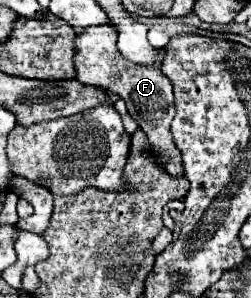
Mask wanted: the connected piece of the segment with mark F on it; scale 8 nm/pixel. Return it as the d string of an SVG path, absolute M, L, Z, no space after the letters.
M101 24L85 28L75 36L75 80L85 86L95 86L105 92L117 94L125 100L131 118L137 122L137 128L147 136L147 150L165 172L173 178L183 176L183 160L171 136L171 120L175 118L175 98L171 80L161 72L165 52L159 50L159 58L153 66L141 66L121 56L117 50L117 30L115 26Z

